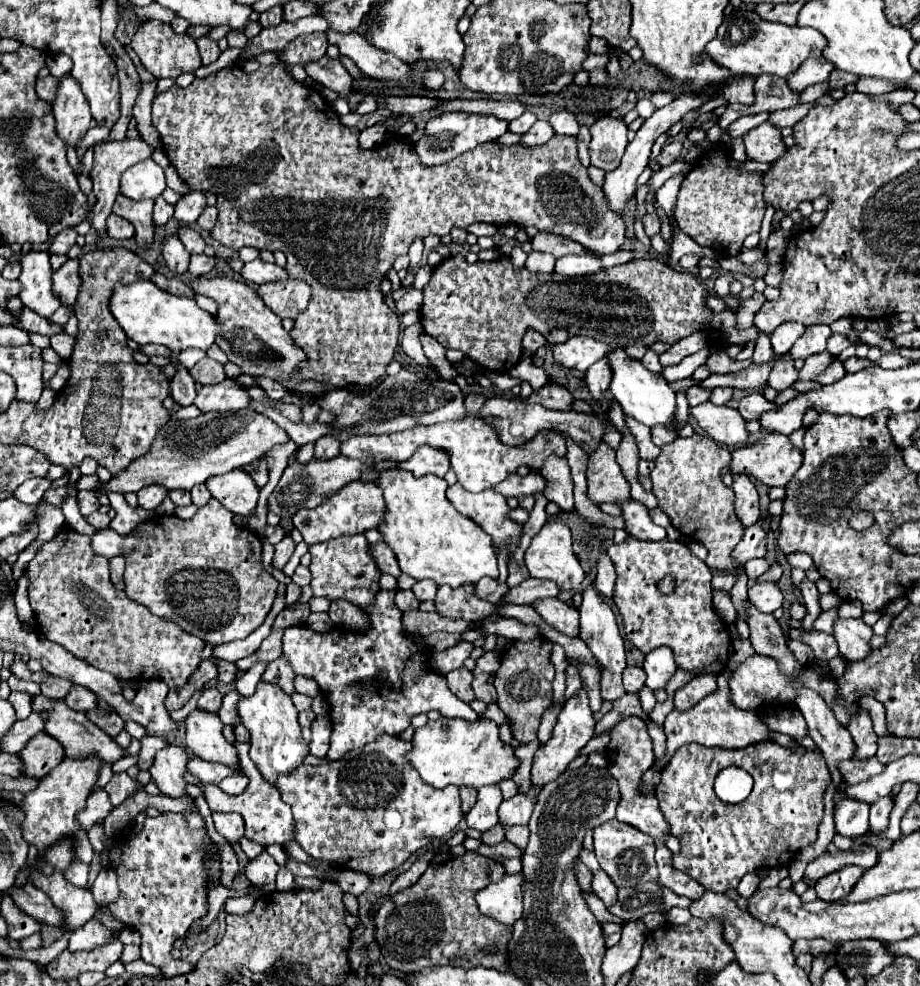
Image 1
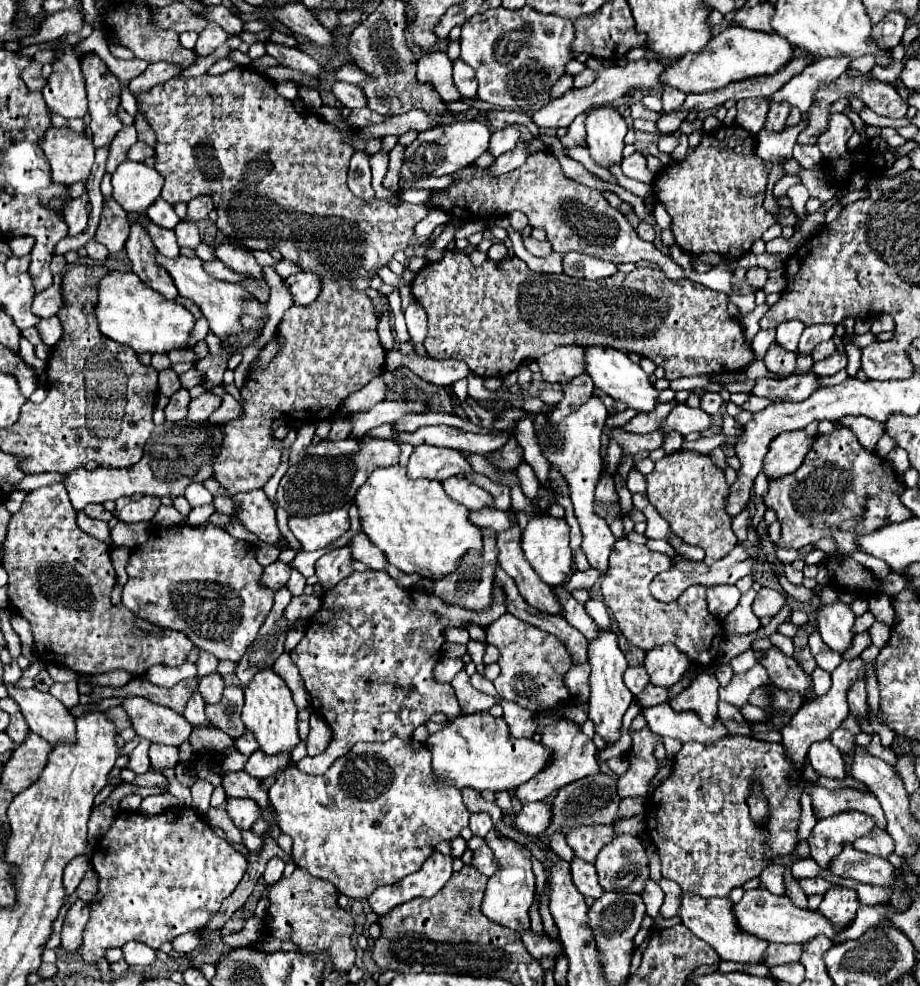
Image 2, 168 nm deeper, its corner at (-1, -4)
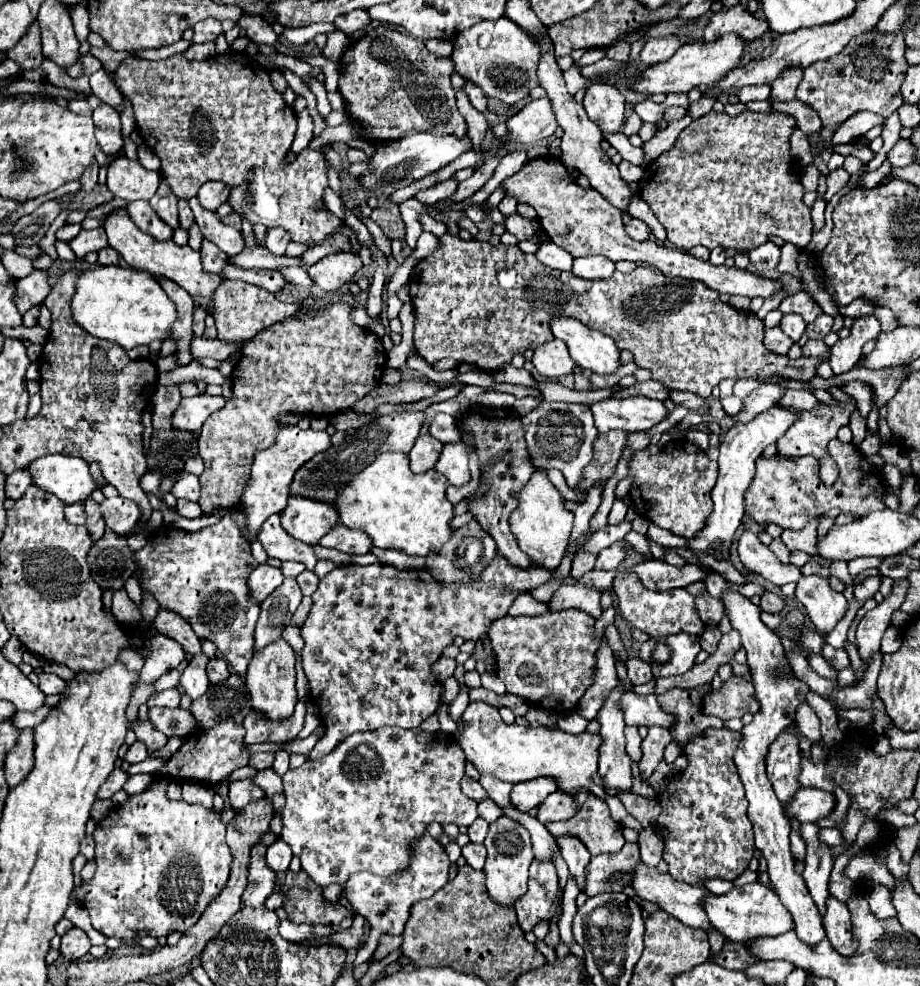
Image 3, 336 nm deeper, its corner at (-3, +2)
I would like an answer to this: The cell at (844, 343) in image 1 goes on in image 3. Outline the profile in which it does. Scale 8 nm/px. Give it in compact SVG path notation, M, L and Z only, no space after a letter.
M808 340L802 348L804 356L824 356L828 352L828 346L824 344L824 340Z

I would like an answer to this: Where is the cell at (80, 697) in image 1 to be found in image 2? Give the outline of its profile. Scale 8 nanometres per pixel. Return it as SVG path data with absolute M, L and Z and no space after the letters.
M66 682L66 684L52 684L48 690L54 698L58 698L66 708L72 708L78 704L78 690L76 690L76 682Z

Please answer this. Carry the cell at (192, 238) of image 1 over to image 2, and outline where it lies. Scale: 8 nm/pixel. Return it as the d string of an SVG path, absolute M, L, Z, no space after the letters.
M180 220L178 226L174 228L176 236L178 236L178 244L186 246L186 248L196 248L202 240L200 240L200 232L198 226L192 220Z

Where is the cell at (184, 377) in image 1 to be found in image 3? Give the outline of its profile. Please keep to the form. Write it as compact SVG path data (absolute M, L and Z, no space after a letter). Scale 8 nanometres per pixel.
M158 386L154 392L154 418L152 424L154 428L170 428L172 426L172 416L176 408L180 406L180 392L176 386Z

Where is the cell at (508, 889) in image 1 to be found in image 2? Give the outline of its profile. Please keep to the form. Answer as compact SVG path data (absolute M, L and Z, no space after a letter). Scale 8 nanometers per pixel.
M492 828L490 834L484 836L486 844L494 852L494 858L498 862L498 870L492 878L488 878L484 902L482 902L482 914L488 920L494 920L500 926L506 926L514 932L526 932L530 928L530 906L534 902L534 874L532 874L532 862L530 856L522 850L522 846L506 836L498 836Z

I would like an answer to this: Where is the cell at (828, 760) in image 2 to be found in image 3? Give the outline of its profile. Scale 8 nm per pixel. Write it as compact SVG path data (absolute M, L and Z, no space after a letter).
M806 702L800 706L800 712L796 712L796 722L798 722L800 732L802 732L802 734L812 742L812 744L822 742L820 720L818 720L816 712L814 712Z

